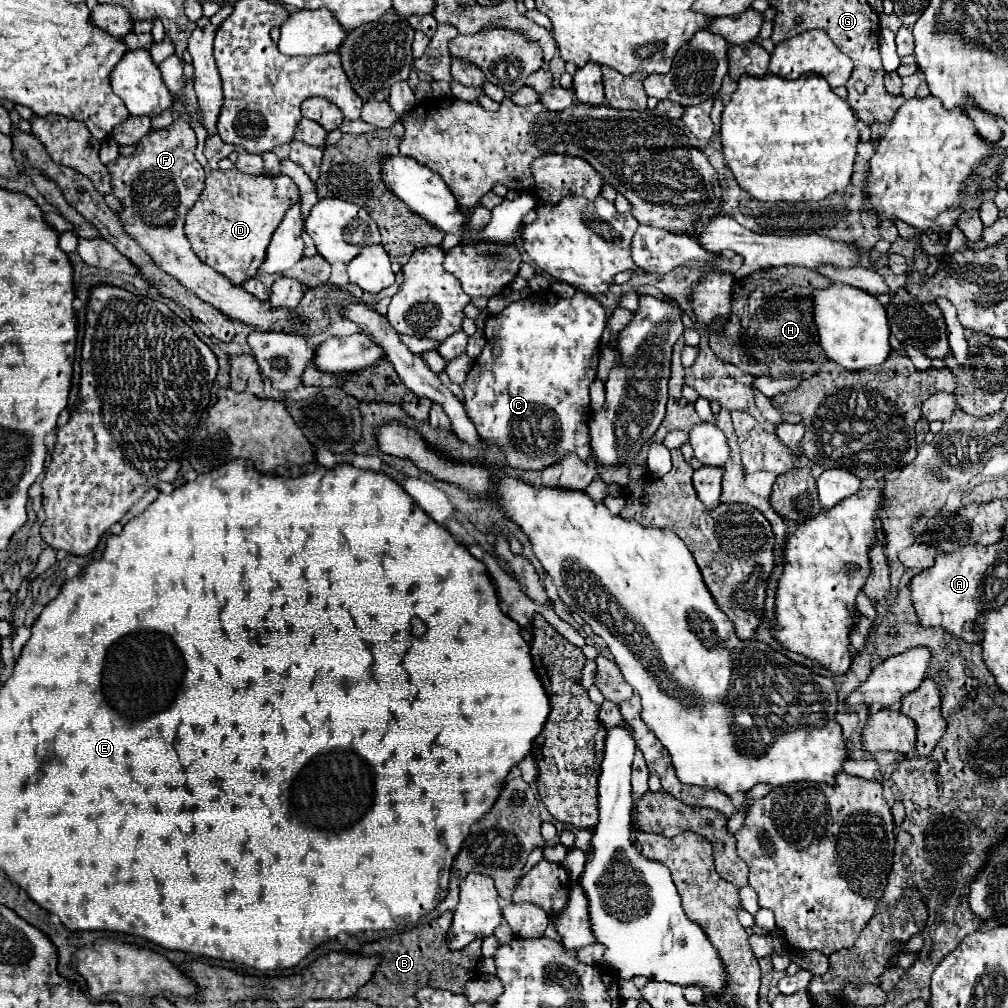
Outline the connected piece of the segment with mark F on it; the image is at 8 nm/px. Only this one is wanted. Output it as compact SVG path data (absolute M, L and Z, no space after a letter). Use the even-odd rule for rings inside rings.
M174 120L172 126L164 130L150 130L138 146L134 156L120 156L118 160L138 160L138 178L130 178L126 188L114 188L122 210L118 212L120 222L128 236L132 236L142 250L154 260L158 268L166 274L176 278L186 290L200 296L204 302L212 304L216 310L228 314L230 318L238 318L242 322L254 324L262 330L280 332L288 326L288 320L294 312L288 310L270 310L268 302L256 300L252 294L244 292L240 286L228 284L224 276L216 270L208 268L190 248L188 238L184 236L184 218L188 210L198 200L200 192L204 190L204 168L194 158L196 150L196 134L184 120ZM134 180L134 186L132 186Z

